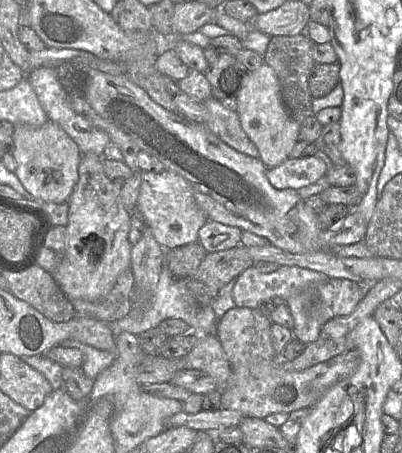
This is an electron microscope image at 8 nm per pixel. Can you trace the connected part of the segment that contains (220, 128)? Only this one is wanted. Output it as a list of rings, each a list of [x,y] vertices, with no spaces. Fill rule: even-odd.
[[[210,97],[204,101],[208,111],[206,126],[233,149],[259,158],[259,151],[253,141],[243,130],[237,111],[225,108],[222,101]]]

